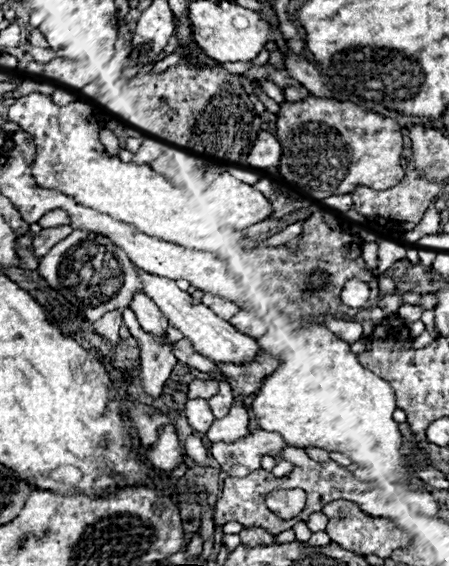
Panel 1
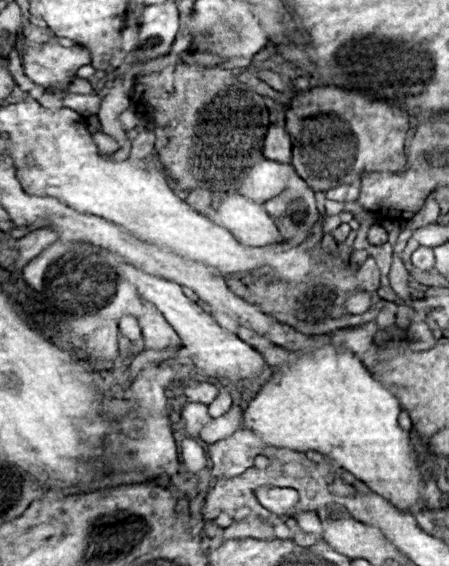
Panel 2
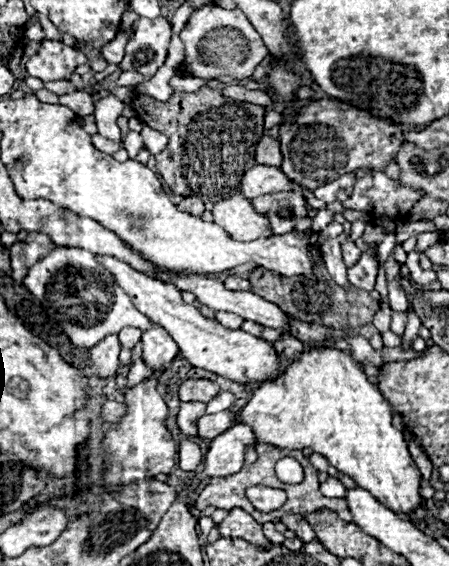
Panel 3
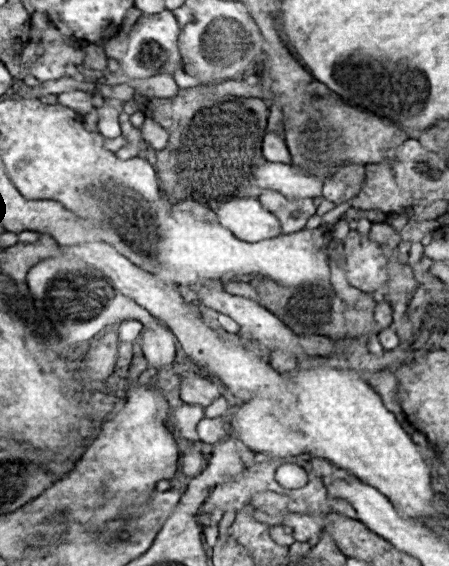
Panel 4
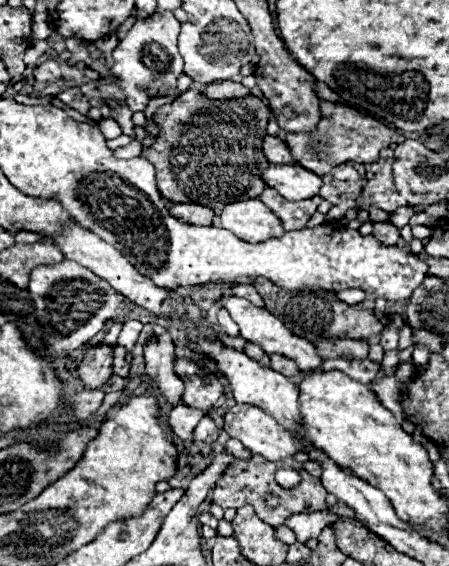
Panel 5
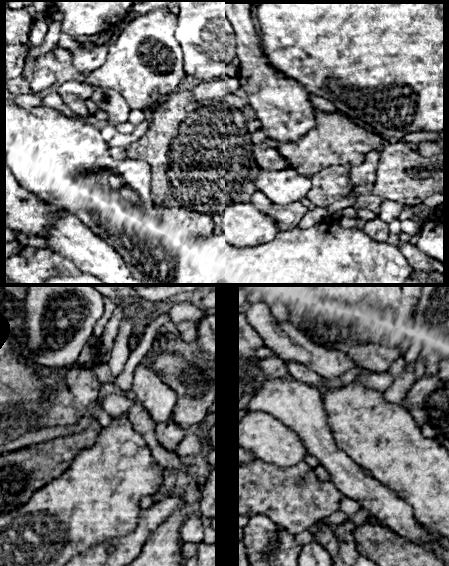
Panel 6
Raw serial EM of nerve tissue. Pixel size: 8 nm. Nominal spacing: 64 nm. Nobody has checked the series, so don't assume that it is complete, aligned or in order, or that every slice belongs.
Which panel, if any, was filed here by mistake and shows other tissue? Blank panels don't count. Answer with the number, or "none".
none

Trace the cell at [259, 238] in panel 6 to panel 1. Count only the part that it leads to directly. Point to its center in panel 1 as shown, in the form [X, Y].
[240, 205]

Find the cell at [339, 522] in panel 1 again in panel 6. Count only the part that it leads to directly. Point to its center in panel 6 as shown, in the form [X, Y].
[396, 557]

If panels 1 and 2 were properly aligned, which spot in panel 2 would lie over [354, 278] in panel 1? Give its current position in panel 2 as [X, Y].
[355, 289]

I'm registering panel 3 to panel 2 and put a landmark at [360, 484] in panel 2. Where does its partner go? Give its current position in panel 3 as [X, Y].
[353, 483]

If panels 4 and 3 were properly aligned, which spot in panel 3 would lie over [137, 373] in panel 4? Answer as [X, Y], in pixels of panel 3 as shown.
[136, 379]

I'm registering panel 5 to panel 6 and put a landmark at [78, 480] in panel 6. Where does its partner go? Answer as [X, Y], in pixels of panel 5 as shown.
[88, 471]

